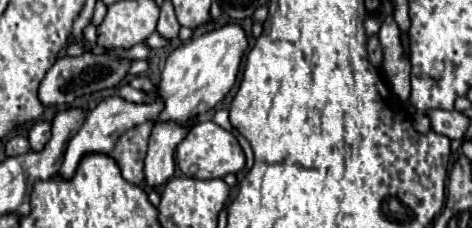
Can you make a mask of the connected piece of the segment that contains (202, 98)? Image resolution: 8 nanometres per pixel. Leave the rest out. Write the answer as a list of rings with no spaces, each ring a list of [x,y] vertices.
[[[228,24],[218,30],[200,34],[190,42],[178,46],[166,60],[162,78],[158,84],[158,94],[164,100],[164,108],[154,122],[178,122],[188,124],[194,116],[200,116],[212,110],[234,86],[242,56],[248,50],[246,34],[240,26]]]

